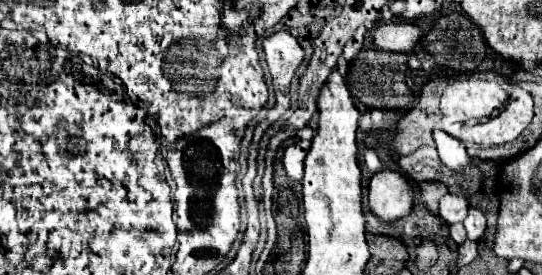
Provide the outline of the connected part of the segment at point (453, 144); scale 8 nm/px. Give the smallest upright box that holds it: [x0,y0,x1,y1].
[433,130,470,170]

